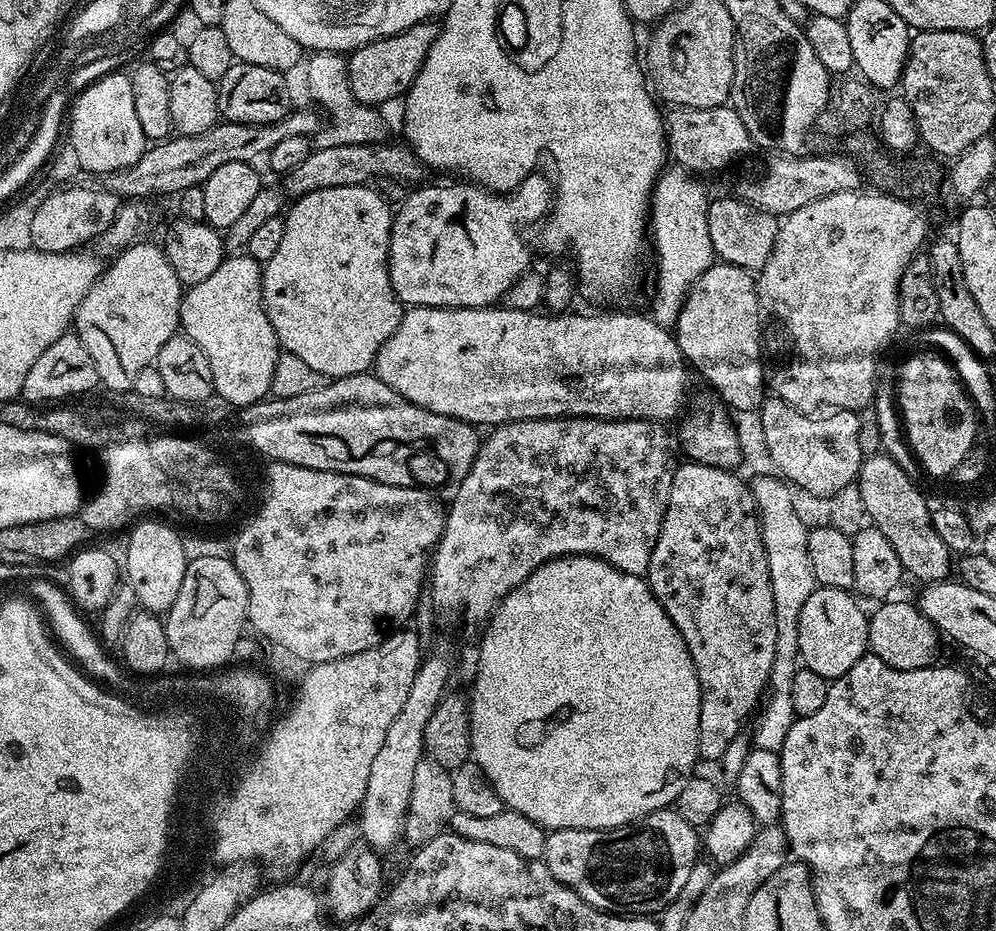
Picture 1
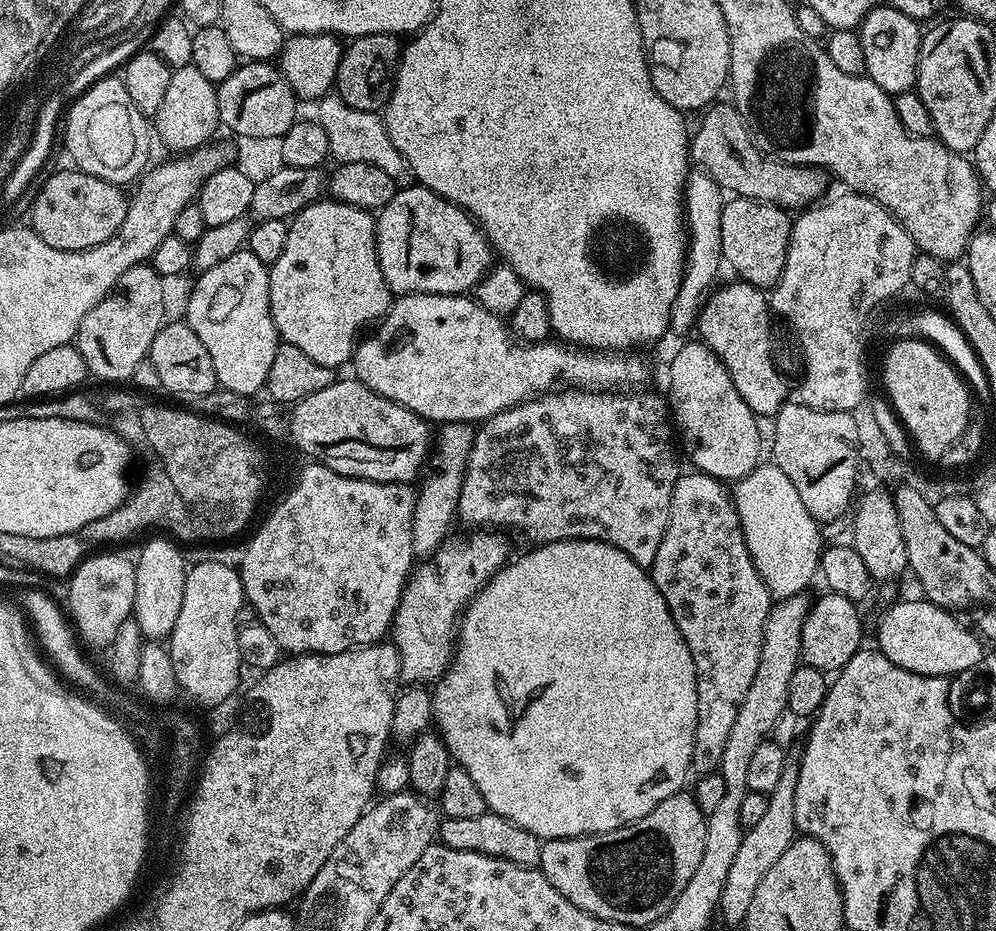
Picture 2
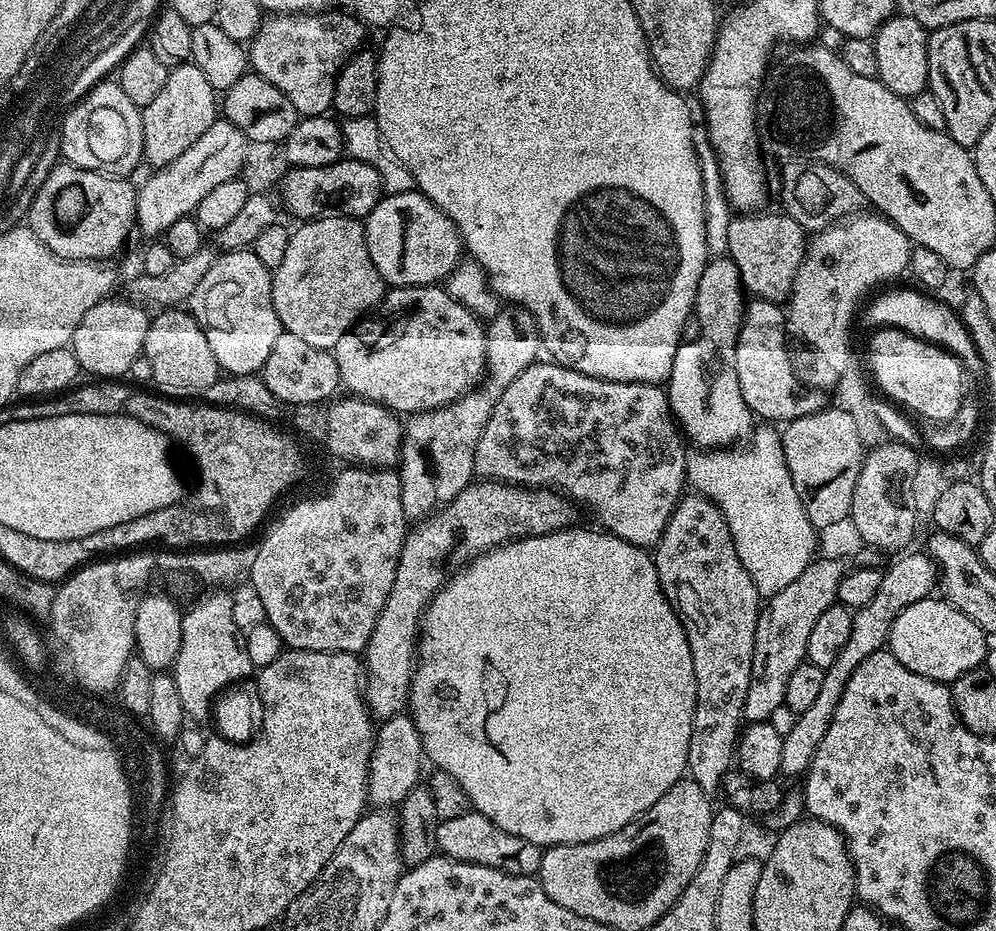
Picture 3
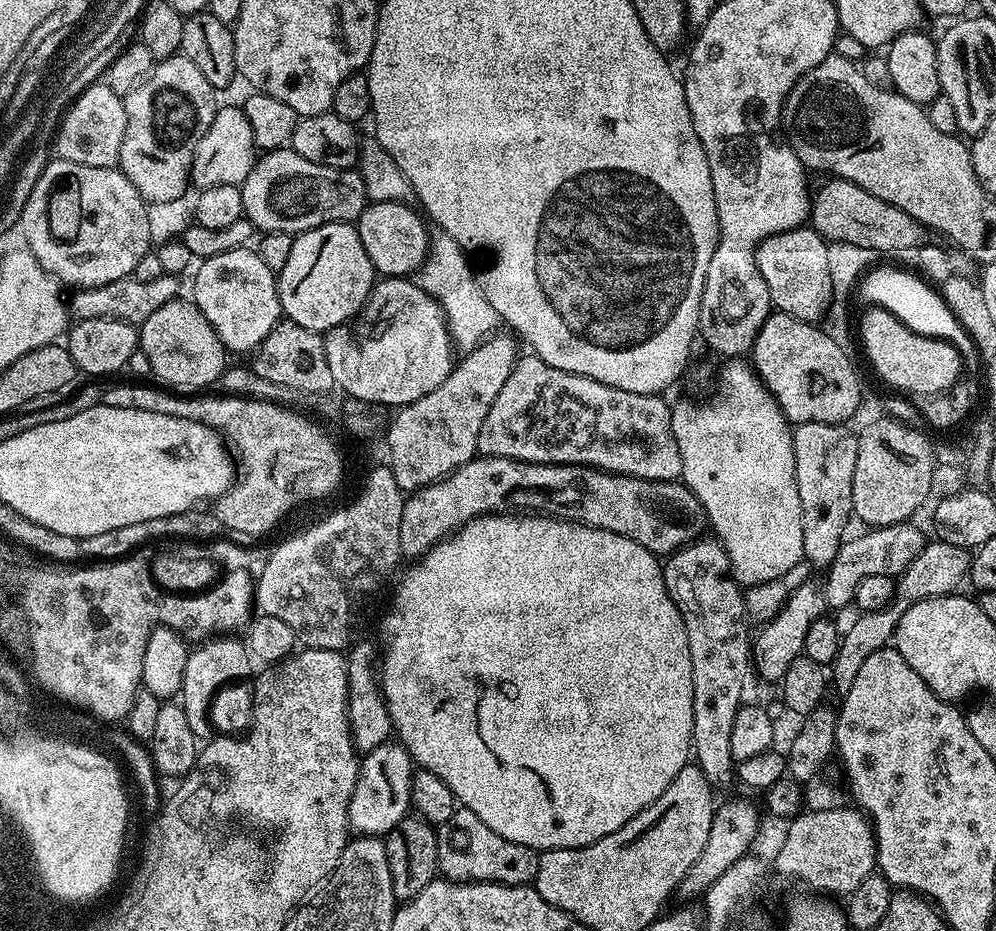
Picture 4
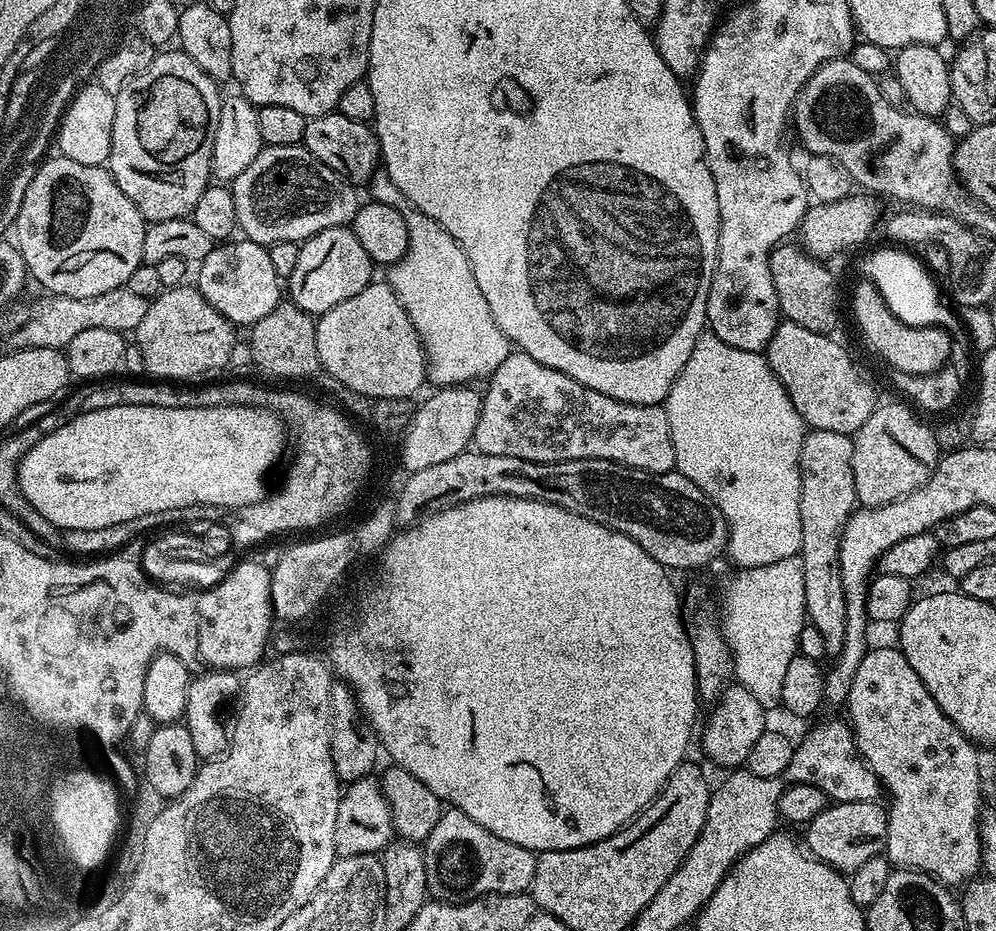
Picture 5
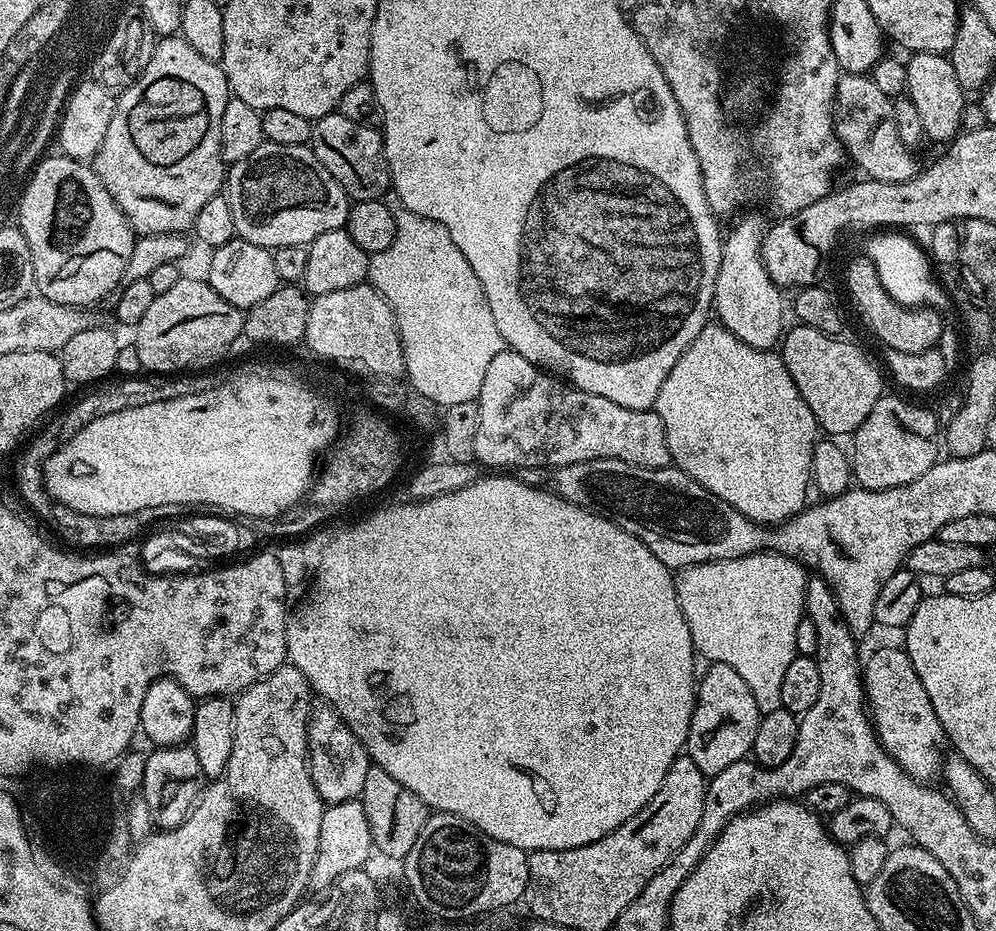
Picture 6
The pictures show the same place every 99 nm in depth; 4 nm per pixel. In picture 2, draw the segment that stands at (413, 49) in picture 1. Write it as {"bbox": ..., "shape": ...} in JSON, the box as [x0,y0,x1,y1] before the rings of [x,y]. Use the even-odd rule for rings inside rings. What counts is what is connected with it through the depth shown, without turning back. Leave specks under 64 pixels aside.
{"bbox":[335,32,401,112],"shape":[[[391,32],[355,37],[345,47],[338,62],[335,95],[340,96],[342,102],[346,102],[346,106],[354,106],[354,110],[380,112],[388,103],[392,88],[396,84],[396,67],[400,65],[401,51],[401,37]]]}

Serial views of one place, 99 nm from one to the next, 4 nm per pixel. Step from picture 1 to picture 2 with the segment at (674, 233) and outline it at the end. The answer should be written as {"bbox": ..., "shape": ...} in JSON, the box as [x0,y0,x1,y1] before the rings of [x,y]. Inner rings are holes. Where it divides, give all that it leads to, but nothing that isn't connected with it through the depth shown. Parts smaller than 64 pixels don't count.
{"bbox":[671,169,726,334],"shape":[[[693,169],[685,180],[684,209],[688,231],[685,251],[684,277],[679,286],[674,306],[671,310],[671,331],[686,334],[695,329],[699,321],[699,311],[704,295],[715,285],[719,268],[722,268],[721,254],[721,214],[726,200],[724,191],[709,175],[700,169]]]}

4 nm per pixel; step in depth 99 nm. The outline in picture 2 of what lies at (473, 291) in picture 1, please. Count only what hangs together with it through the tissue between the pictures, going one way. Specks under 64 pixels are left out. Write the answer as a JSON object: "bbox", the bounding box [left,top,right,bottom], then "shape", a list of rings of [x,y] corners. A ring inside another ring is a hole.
{"bbox":[376,186,494,296],"shape":[[[404,186],[394,194],[394,198],[390,198],[390,202],[386,202],[386,206],[381,208],[376,216],[376,257],[378,258],[378,266],[382,270],[382,274],[388,283],[388,289],[396,296],[409,296],[410,294],[450,294],[451,296],[462,296],[471,293],[483,278],[485,272],[489,271],[494,264],[494,249],[488,243],[479,224],[457,204],[451,204],[446,198],[435,196],[429,188],[419,186]]]}

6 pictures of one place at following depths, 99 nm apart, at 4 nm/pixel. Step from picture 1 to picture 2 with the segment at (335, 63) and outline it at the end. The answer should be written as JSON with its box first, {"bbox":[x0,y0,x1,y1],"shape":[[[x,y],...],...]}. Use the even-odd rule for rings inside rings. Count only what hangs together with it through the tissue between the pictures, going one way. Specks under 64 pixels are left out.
{"bbox":[314,94,414,186],"shape":[[[335,94],[321,96],[315,101],[314,119],[322,126],[326,134],[329,157],[340,164],[353,164],[354,162],[366,162],[370,166],[378,166],[385,174],[394,178],[397,186],[408,186],[413,183],[414,177],[406,158],[398,154],[394,142],[390,142],[390,134],[384,125],[384,118],[380,112],[367,112],[366,110],[354,110],[354,106],[346,106],[342,98]]]}

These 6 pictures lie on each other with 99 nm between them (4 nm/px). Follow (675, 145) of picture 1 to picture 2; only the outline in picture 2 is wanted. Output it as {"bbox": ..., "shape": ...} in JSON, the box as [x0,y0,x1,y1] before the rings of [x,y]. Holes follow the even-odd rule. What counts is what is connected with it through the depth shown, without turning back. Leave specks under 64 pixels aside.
{"bbox":[690,102,830,210],"shape":[[[728,102],[720,103],[713,103],[701,115],[705,116],[701,118],[700,125],[691,129],[690,160],[697,169],[709,175],[718,187],[733,197],[761,200],[785,210],[803,210],[825,195],[823,192],[830,181],[825,169],[814,168],[810,164],[786,164],[783,160],[773,160],[753,144],[748,127],[736,113],[735,107]]]}

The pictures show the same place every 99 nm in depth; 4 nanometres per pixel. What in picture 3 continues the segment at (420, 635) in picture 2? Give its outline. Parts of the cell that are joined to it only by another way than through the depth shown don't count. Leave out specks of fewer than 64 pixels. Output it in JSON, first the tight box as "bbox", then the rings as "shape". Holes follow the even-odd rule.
{"bbox":[362,478,578,722],"shape":[[[480,478],[468,484],[452,501],[420,520],[409,531],[404,538],[394,586],[386,598],[382,614],[378,614],[378,622],[374,622],[370,642],[362,653],[362,668],[366,673],[366,679],[363,681],[364,700],[368,703],[368,711],[377,721],[383,722],[399,716],[409,707],[412,674],[418,663],[420,620],[424,617],[428,604],[440,593],[440,589],[448,583],[450,577],[473,558],[492,548],[510,544],[514,540],[524,540],[527,536],[541,536],[573,527],[577,523],[576,511],[578,508],[573,501],[551,488],[506,484],[499,480]]]}

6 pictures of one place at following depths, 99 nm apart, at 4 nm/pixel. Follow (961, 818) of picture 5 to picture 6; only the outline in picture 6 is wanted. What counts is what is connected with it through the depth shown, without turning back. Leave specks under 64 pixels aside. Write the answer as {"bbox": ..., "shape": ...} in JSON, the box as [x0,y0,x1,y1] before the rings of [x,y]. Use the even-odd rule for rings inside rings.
{"bbox":[862,646,946,781],"shape":[[[897,646],[880,648],[869,656],[867,653],[862,664],[862,679],[873,729],[888,756],[916,780],[935,781],[932,779],[941,775],[946,759],[946,737],[938,714],[934,714],[930,694],[926,694],[926,686],[922,686],[922,678],[918,678],[918,670],[914,670],[907,651]]]}

